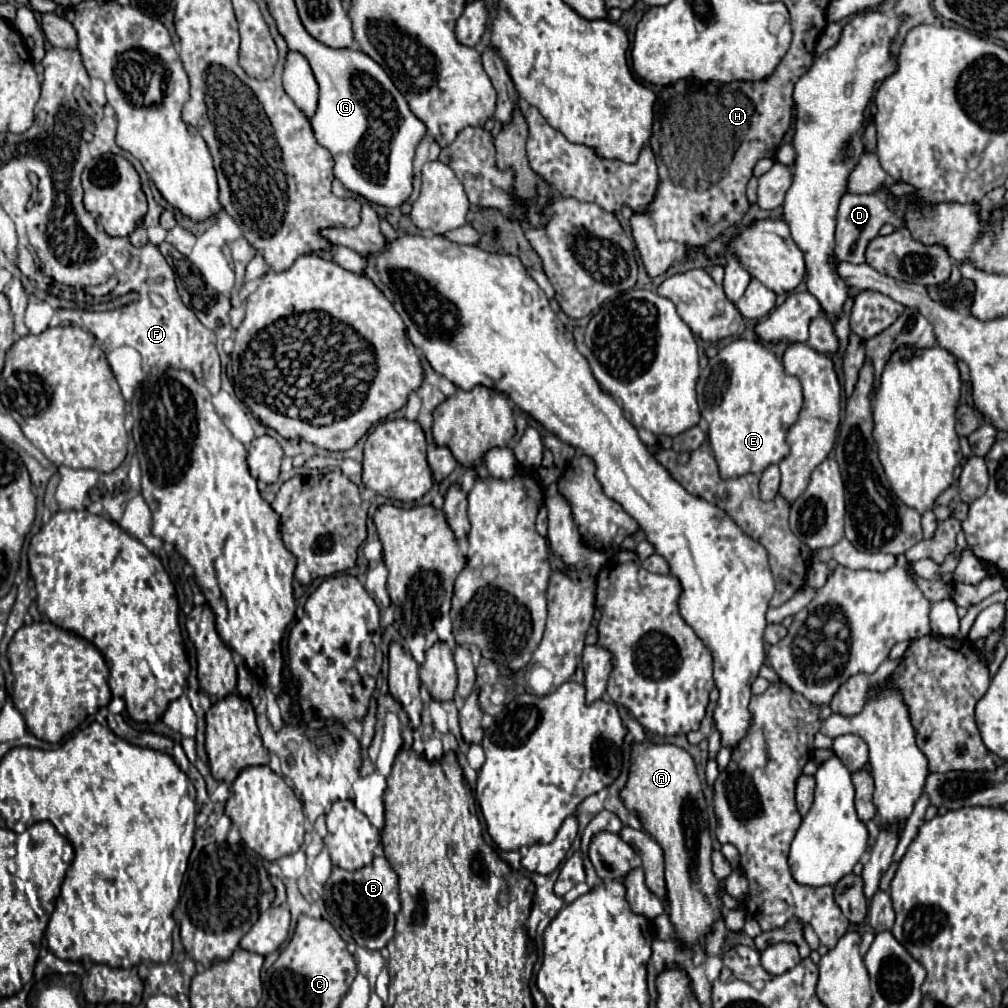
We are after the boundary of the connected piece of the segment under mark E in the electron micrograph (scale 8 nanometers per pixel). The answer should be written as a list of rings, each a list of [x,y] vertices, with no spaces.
[[[733,340],[723,346],[717,356],[701,370],[697,382],[699,410],[709,424],[709,444],[713,448],[715,460],[719,464],[721,478],[737,478],[743,474],[761,474],[767,466],[779,464],[789,454],[789,444],[785,442],[787,426],[799,416],[803,404],[803,390],[795,376],[789,376],[773,352],[769,352],[759,340]]]

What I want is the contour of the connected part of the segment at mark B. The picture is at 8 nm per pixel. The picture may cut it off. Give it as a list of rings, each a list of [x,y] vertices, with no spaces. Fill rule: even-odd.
[[[373,858],[369,866],[347,872],[343,868],[335,868],[331,874],[331,892],[337,902],[343,920],[349,924],[353,940],[369,950],[381,950],[391,938],[395,928],[395,916],[399,912],[399,890],[397,890],[397,874],[391,870],[385,858]]]

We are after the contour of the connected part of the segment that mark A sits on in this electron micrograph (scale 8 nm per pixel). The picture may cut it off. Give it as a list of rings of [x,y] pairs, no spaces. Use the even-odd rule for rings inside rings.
[[[647,734],[643,742],[631,746],[629,778],[619,792],[627,810],[635,812],[643,828],[661,844],[665,852],[667,914],[677,930],[677,938],[693,946],[721,916],[719,880],[711,870],[711,836],[707,824],[705,796],[691,754],[675,744],[655,744]]]

